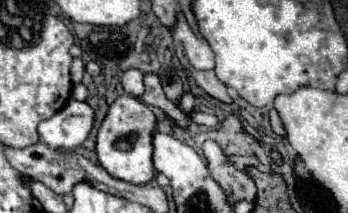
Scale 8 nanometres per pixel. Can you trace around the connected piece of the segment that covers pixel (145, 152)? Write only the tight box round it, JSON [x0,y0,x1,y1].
[96,95,156,185]

